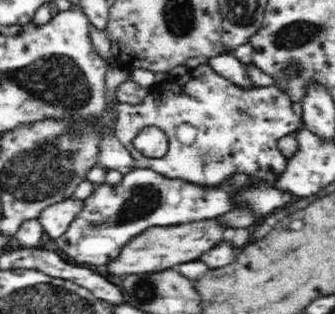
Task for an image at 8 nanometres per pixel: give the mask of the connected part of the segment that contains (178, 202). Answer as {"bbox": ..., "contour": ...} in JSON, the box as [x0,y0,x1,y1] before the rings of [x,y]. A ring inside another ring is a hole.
{"bbox":[54,168,248,269],"contour":[[[136,168],[124,173],[116,184],[108,184],[108,182],[94,184],[92,193],[83,200],[83,206],[68,229],[65,229],[65,232],[54,240],[54,243],[72,261],[84,263],[84,266],[94,265],[96,269],[98,265],[107,265],[108,261],[112,261],[112,257],[116,257],[116,253],[120,253],[120,245],[124,245],[124,241],[130,241],[144,229],[166,228],[194,221],[215,219],[219,215],[224,215],[233,207],[233,201],[231,201],[233,195],[243,190],[244,185],[248,185],[248,176],[245,176],[244,173],[232,177],[232,180],[224,181],[220,185],[214,185],[214,188],[206,188],[202,185],[188,184],[184,180],[167,178],[151,169]]]}

